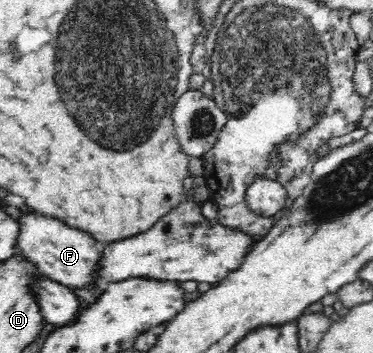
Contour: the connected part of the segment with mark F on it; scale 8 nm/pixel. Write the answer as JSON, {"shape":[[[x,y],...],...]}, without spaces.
{"shape":[[[29,210],[23,211],[18,220],[21,223],[21,232],[17,238],[17,252],[27,255],[39,267],[41,273],[72,289],[83,290],[103,286],[99,274],[101,274],[101,262],[105,258],[103,252],[105,246],[97,242],[89,232],[65,226],[59,219]]]}

